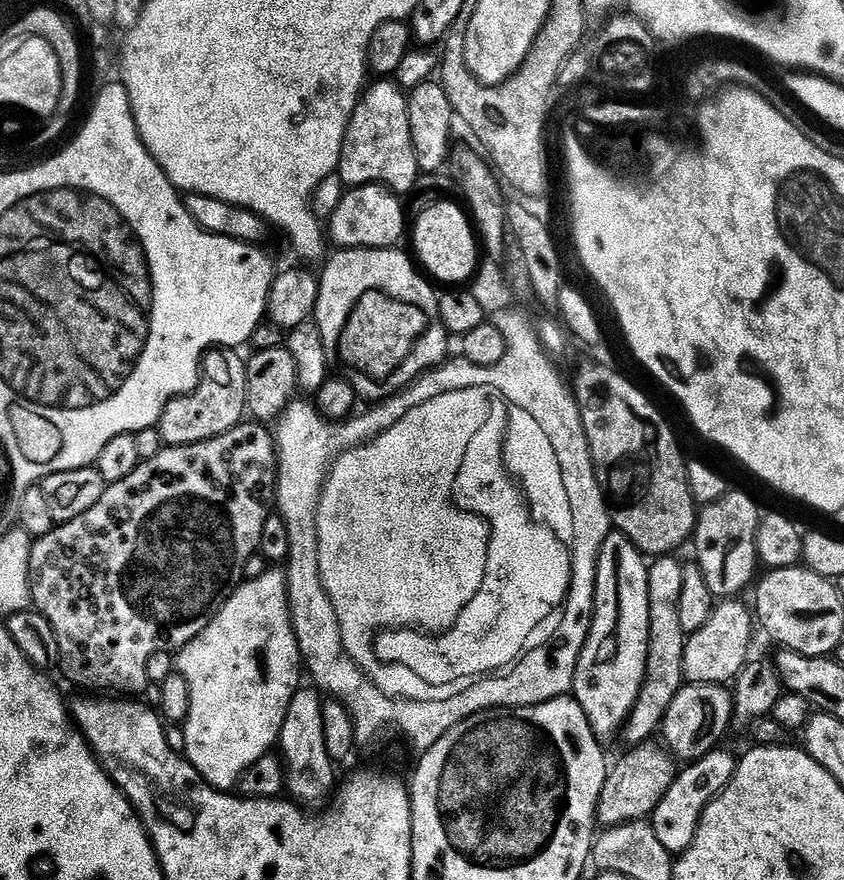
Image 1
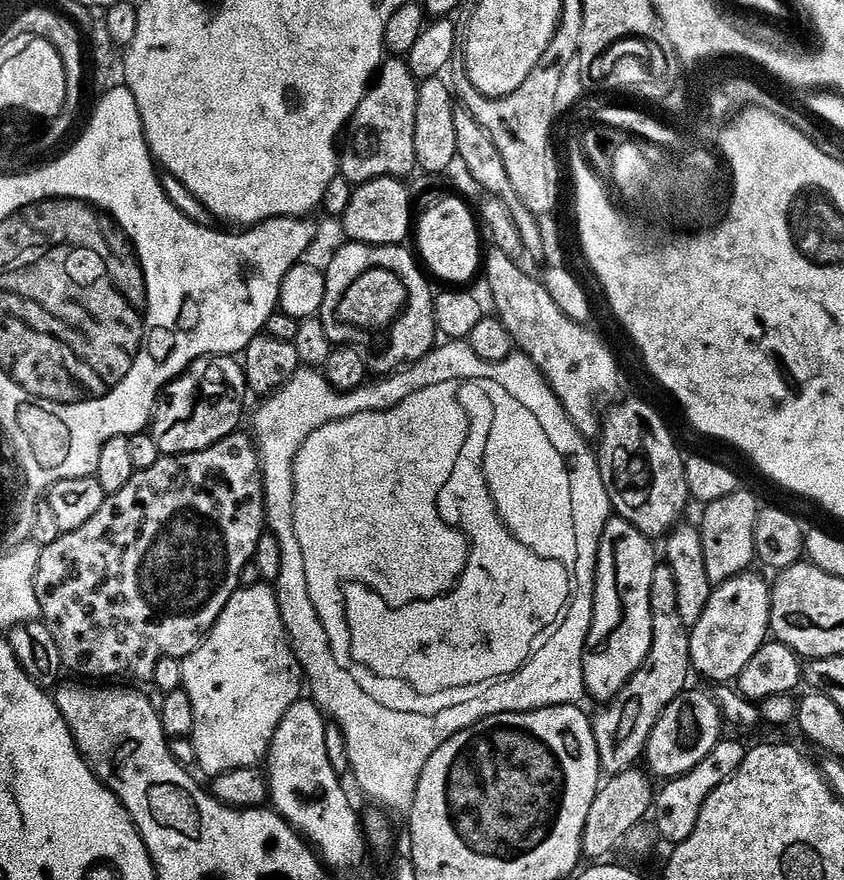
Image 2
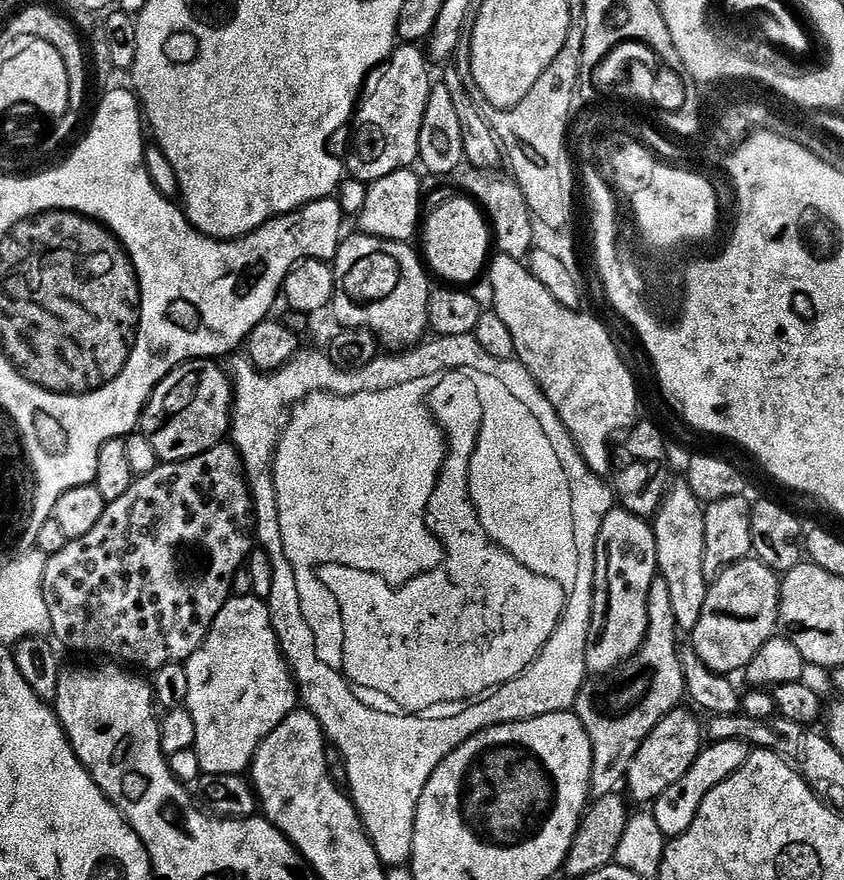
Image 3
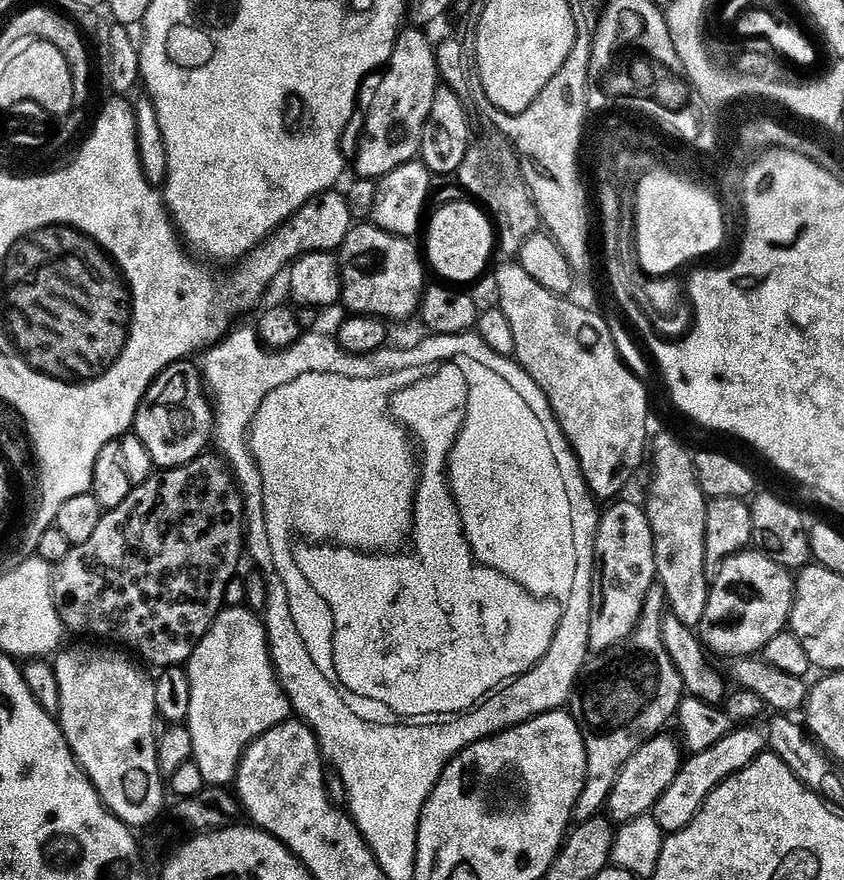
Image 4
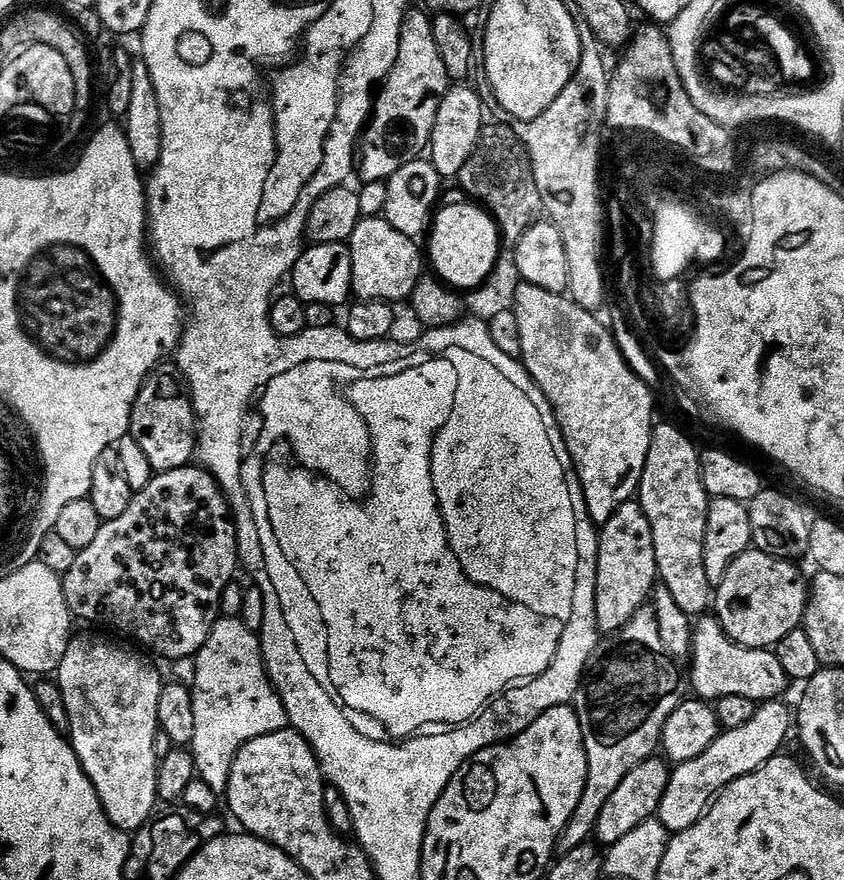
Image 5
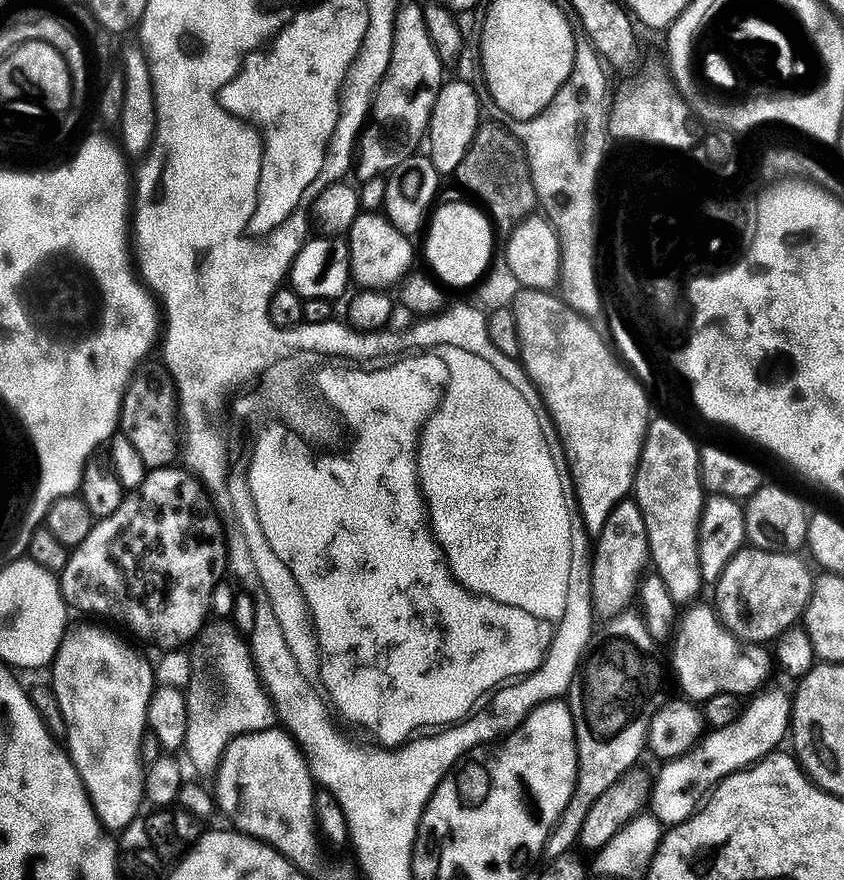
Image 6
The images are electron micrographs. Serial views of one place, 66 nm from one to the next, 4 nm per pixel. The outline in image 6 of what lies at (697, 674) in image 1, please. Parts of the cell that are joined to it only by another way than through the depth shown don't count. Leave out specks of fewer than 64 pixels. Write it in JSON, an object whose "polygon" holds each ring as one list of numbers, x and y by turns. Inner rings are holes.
{"polygon":[[751,546,741,548,714,588,714,604,728,630,749,645,764,646,767,640,775,642,788,628,797,627,808,609,814,587,809,561,802,557,790,552,763,552]]}

